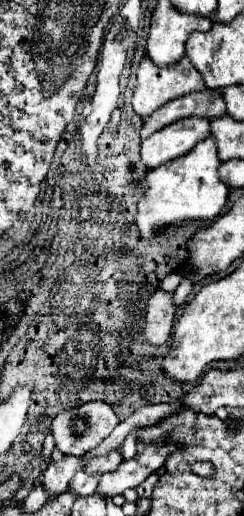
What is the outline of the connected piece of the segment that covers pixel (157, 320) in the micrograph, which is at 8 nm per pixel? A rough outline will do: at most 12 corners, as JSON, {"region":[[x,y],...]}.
{"region":[[164,290],[150,296],[146,342],[164,344],[176,316],[174,296]]}

